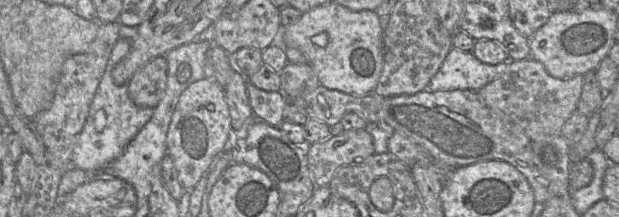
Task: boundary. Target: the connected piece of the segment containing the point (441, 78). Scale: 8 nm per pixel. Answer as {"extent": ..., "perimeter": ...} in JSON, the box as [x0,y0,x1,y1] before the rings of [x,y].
{"extent":[425,47,514,91],"perimeter":[[[453,47],[425,90],[478,91],[498,78],[508,68],[511,61],[514,60],[489,65],[479,61],[472,52]]]}

